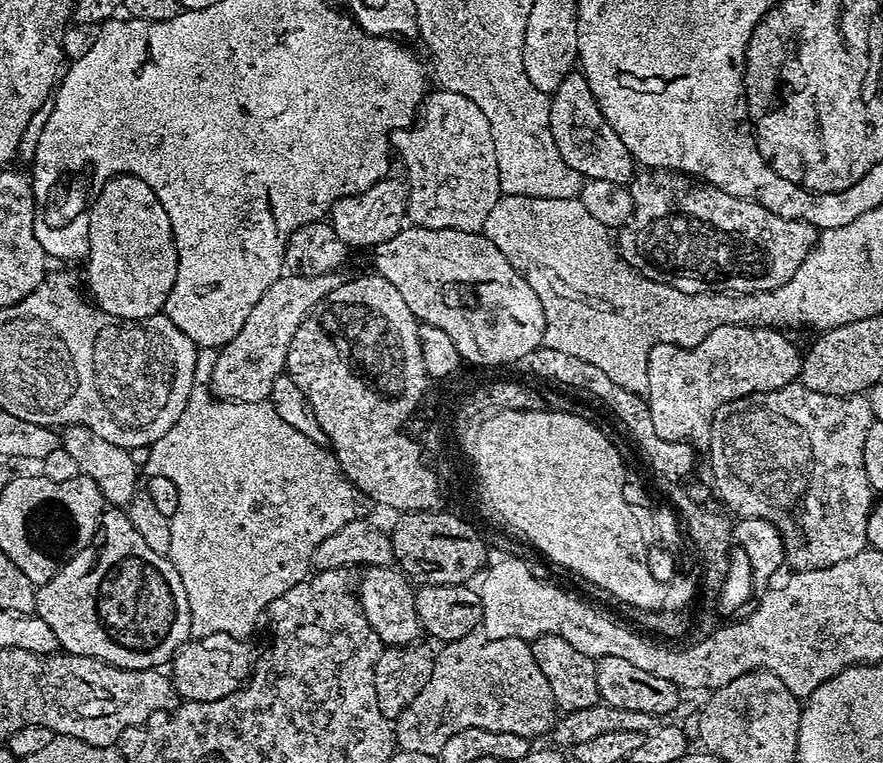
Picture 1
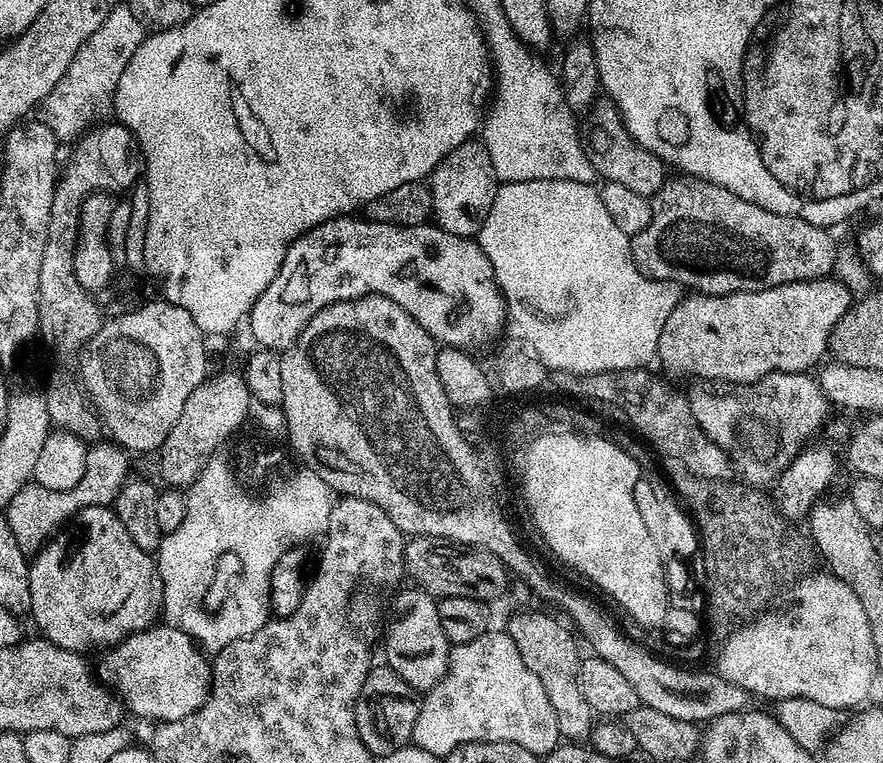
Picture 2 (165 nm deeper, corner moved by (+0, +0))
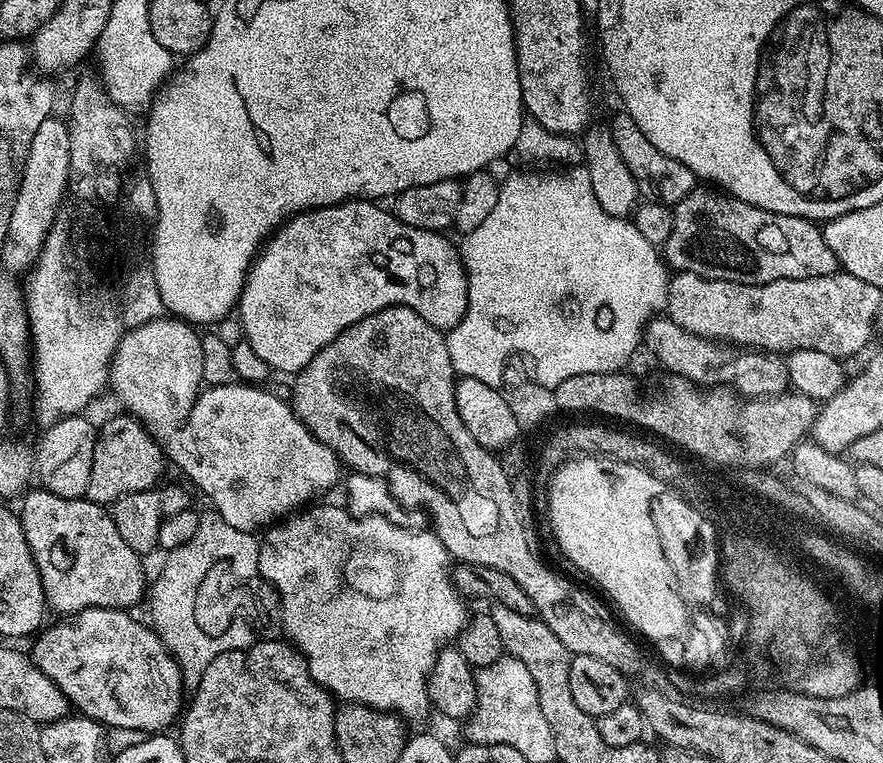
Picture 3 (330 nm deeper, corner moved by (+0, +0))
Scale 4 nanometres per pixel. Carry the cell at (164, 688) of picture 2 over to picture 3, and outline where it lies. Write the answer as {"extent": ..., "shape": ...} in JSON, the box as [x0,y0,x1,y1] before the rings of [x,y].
{"extent":[30,608,186,734],"shape":[[[87,608],[84,612],[75,613],[74,619],[68,618],[65,620],[68,620],[65,624],[56,624],[53,628],[45,627],[43,631],[35,637],[35,640],[37,639],[36,645],[30,649],[30,655],[32,661],[59,686],[64,697],[68,699],[69,705],[71,705],[79,715],[90,720],[95,720],[97,724],[107,726],[108,728],[133,728],[134,730],[142,730],[146,734],[156,734],[161,730],[167,729],[164,727],[166,727],[176,715],[177,717],[181,715],[182,704],[180,708],[180,699],[182,699],[184,695],[186,696],[184,678],[180,674],[180,668],[176,664],[176,659],[173,658],[172,653],[168,651],[167,645],[164,644],[164,641],[156,635],[155,631],[153,631],[147,623],[144,623],[145,625],[139,624],[139,622],[132,617],[132,614],[119,608]]]}

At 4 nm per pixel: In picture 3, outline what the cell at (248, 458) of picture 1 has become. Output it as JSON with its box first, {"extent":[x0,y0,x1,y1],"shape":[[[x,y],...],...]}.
{"extent":[150,514,260,690],"shape":[[[204,514],[194,538],[186,546],[167,553],[166,559],[160,581],[150,588],[150,624],[176,659],[185,689],[194,690],[214,658],[239,648],[250,648],[254,643],[252,628],[246,617],[239,616],[240,608],[232,601],[232,592],[257,575],[260,546],[251,531],[235,529],[220,515]]]}

